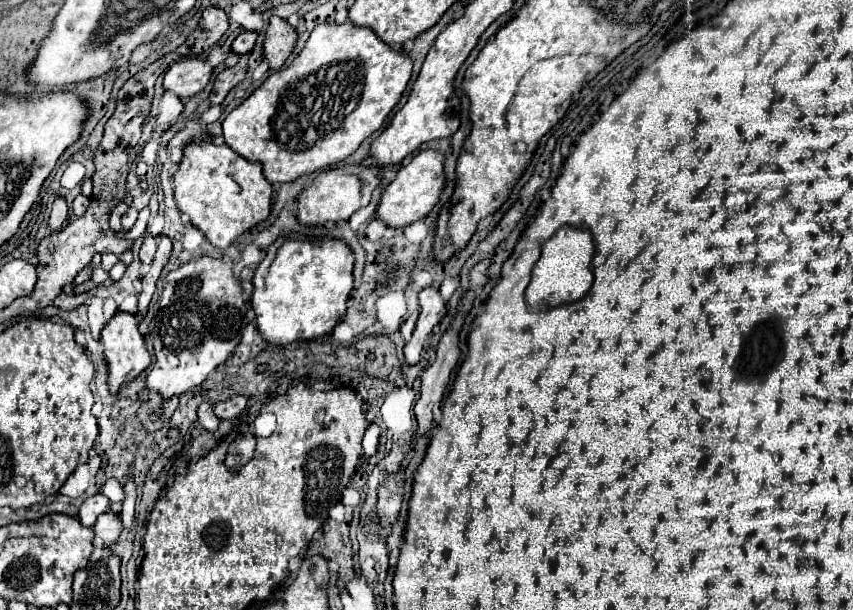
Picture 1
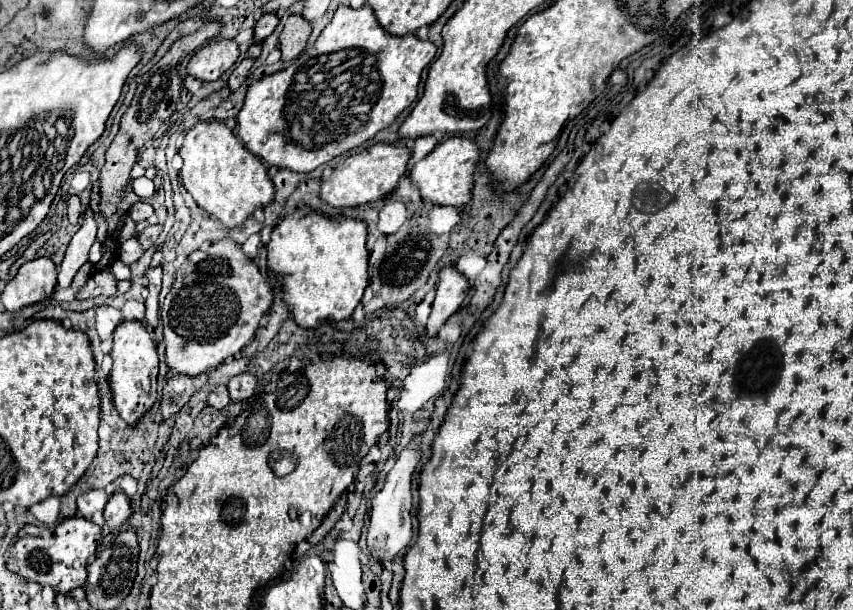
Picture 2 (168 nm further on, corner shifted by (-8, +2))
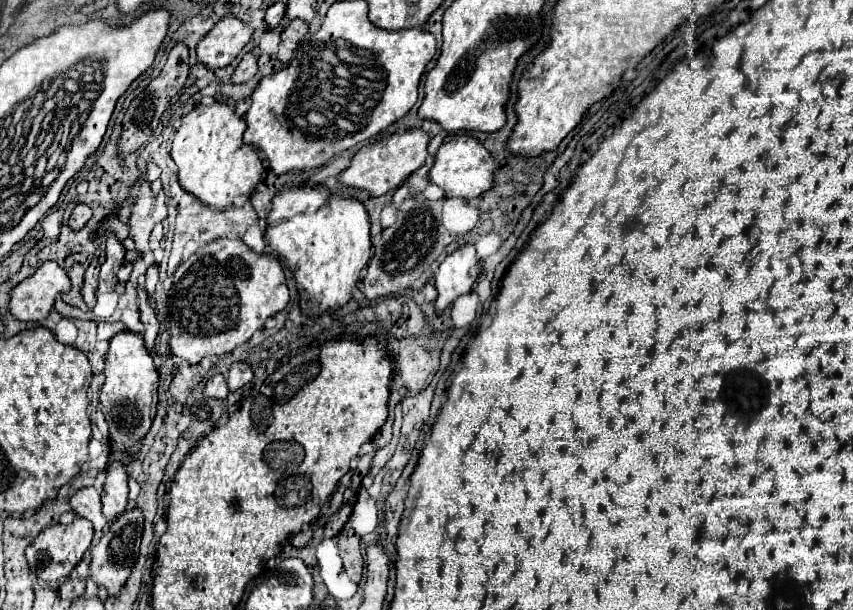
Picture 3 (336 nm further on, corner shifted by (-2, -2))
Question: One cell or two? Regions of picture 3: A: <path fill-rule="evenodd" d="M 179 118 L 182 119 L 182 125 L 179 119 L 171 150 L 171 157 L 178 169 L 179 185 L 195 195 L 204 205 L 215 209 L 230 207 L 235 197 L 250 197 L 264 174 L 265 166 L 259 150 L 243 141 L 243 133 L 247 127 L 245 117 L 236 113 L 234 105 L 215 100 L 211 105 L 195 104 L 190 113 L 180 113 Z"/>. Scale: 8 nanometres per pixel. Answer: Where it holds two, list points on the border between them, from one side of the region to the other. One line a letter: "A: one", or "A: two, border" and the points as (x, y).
A: one

